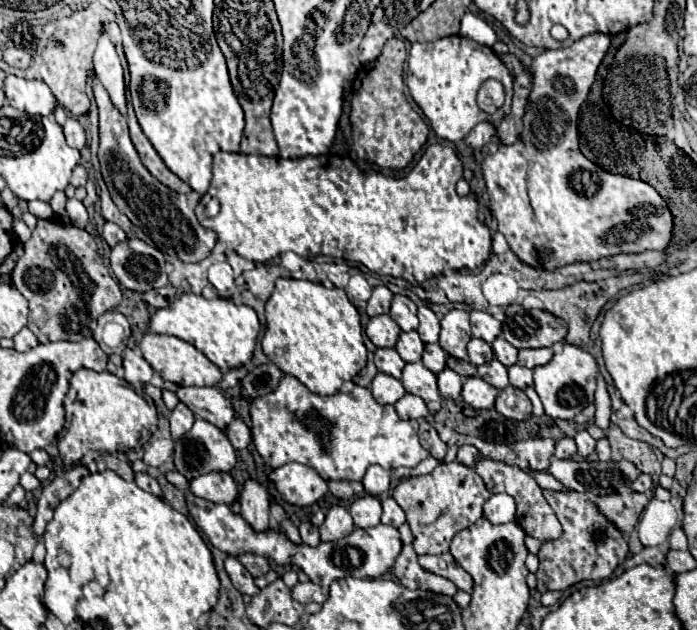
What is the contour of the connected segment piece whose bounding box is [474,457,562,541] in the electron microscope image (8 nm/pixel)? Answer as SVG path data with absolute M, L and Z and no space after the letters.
M482 457L476 461L474 465L474 471L482 477L486 489L490 493L508 493L510 497L514 497L516 501L516 523L524 529L526 535L538 539L538 541L552 541L552 539L558 539L562 535L562 527L560 527L560 521L556 519L554 511L550 509L550 505L546 503L544 495L542 495L542 489L538 487L536 479L522 471L520 467L514 467L514 465L508 465L508 463L502 463L502 461L494 461L494 459L488 459L488 457Z

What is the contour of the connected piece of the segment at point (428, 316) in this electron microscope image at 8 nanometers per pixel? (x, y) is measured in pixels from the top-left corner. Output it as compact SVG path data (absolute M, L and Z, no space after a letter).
M426 305L418 307L418 335L424 343L438 343L438 335L440 335L440 319L434 315L434 311Z

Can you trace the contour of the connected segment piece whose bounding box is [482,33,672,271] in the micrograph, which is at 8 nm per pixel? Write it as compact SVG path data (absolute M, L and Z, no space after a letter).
M592 33L570 47L542 51L532 61L532 91L524 115L524 131L514 145L500 145L494 155L482 163L482 173L490 197L490 209L496 215L498 231L506 237L518 259L534 269L554 271L570 263L594 263L620 253L642 253L648 249L664 251L672 239L672 213L658 191L632 177L612 175L588 161L578 147L578 111L594 83L600 61L610 47L606 33Z

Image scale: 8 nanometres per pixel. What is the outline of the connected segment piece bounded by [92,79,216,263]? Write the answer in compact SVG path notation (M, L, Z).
M92 79L92 89L94 89L94 99L98 103L98 113L100 113L98 159L100 159L102 177L110 191L112 201L136 227L140 227L154 241L154 245L162 253L178 257L182 261L192 261L192 263L206 259L216 245L216 233L212 229L204 229L194 215L200 195L196 191L182 195L164 187L162 183L156 183L156 179L148 175L148 169L140 163L140 157L136 155L136 149L128 135L126 117L114 107L108 91L98 79Z

